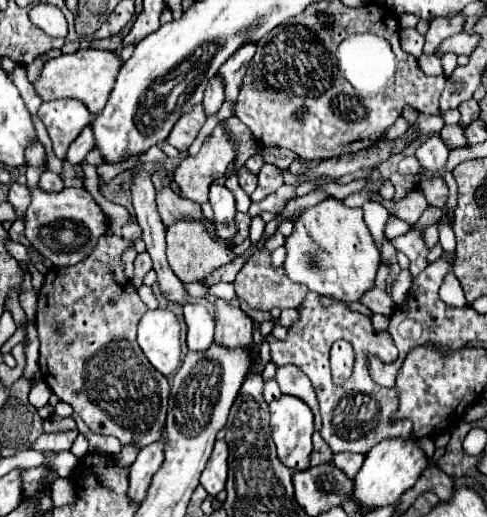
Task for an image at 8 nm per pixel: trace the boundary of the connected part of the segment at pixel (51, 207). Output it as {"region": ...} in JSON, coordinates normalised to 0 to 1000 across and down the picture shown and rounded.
{"region":[[[72,362],[64,373],[68,389],[51,412],[55,424],[51,458],[60,462],[60,470],[72,482],[80,482],[113,516],[154,513],[166,509],[175,497],[183,497],[203,458],[211,458],[216,447],[224,443],[220,416],[195,393],[187,373],[170,362],[162,366],[142,362],[121,373],[92,373],[80,362]]]}

